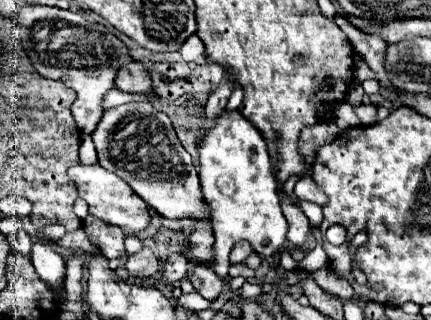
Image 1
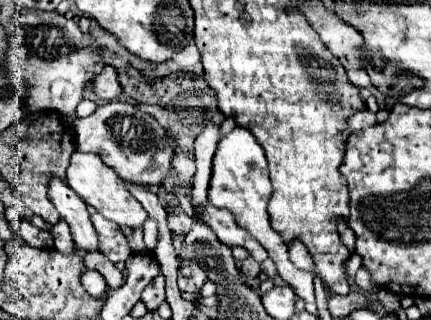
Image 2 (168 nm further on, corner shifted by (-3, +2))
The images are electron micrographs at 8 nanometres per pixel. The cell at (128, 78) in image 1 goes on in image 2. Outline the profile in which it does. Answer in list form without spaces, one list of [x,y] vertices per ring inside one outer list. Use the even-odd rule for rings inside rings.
[[[105,66],[105,70],[93,80],[93,90],[101,100],[117,100],[123,92],[123,86],[117,78],[117,70],[113,66]]]

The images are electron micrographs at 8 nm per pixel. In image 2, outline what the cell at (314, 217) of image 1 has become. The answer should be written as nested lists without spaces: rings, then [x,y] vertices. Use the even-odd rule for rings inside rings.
[[[353,253],[344,263],[343,268],[349,277],[354,277],[361,266],[362,258],[357,253]]]

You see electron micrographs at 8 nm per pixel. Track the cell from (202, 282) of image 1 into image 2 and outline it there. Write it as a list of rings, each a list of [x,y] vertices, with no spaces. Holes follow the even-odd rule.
[[[183,260],[179,266],[179,290],[185,290],[189,294],[199,294],[203,284],[207,282],[207,274],[203,274],[203,268],[195,262]]]

